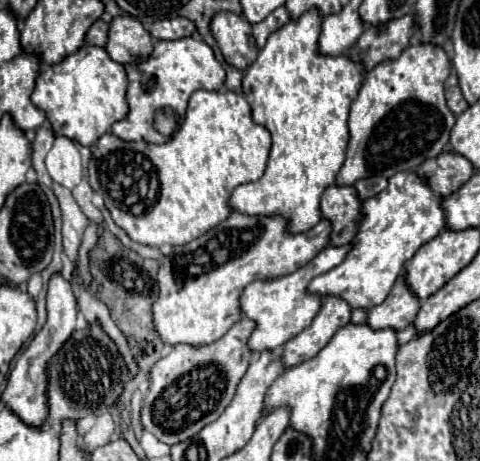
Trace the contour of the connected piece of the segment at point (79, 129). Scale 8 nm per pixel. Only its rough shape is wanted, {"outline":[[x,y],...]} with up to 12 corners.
{"outline":[[105,48],[43,66],[31,100],[51,128],[95,144],[127,114]]}

